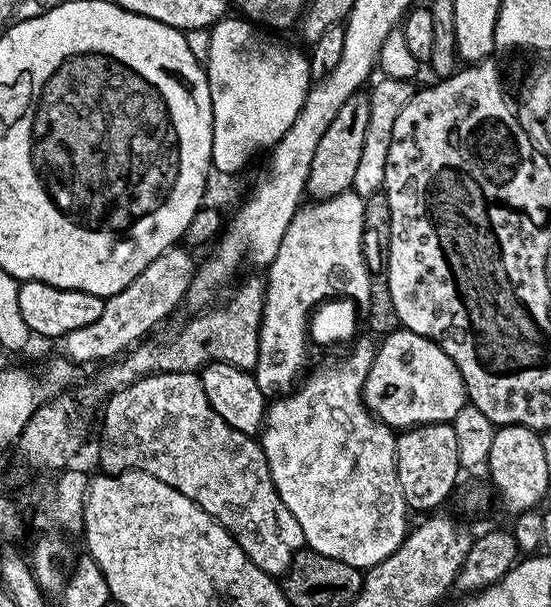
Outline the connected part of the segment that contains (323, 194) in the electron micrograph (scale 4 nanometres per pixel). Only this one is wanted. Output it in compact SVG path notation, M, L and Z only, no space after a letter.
M359 91L339 107L331 127L319 139L319 147L315 147L315 155L311 159L309 178L305 184L308 196L316 201L326 201L340 193L348 193L353 188L355 171L358 170L359 159L363 156L363 143L366 138L367 123L371 116L369 93Z

